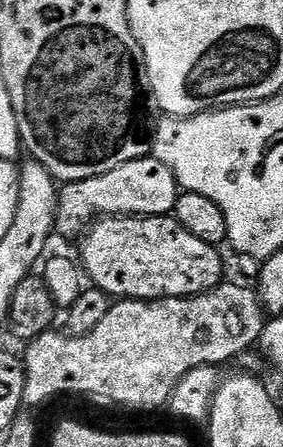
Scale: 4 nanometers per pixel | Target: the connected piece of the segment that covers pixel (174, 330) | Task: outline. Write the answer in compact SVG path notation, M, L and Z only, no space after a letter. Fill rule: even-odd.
M225 281L205 295L191 295L185 299L120 299L113 302L110 313L94 325L94 329L85 335L69 335L63 330L53 329L42 333L36 339L27 344L28 352L23 352L24 361L24 403L27 406L40 407L47 399L52 399L55 395L89 395L92 399L101 399L104 403L117 403L120 407L125 407L128 411L152 411L155 407L160 407L169 402L182 377L199 367L216 367L220 363L228 363L235 355L243 353L247 347L255 348L260 341L260 335L264 332L266 322L266 312L260 303L259 294L248 287L243 287L240 283Z

